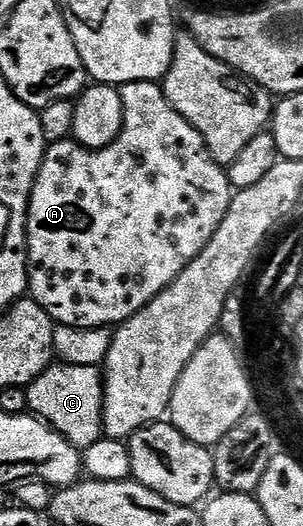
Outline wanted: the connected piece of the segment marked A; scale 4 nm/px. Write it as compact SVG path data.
M140 80L130 84L120 85L123 98L123 130L115 142L105 148L84 148L82 144L72 139L61 140L58 144L49 144L45 149L43 166L37 175L33 192L29 196L29 291L28 295L52 318L54 325L66 324L76 328L109 328L120 326L125 320L130 320L139 310L151 302L179 274L202 250L211 242L215 230L223 222L229 212L229 207L235 195L235 189L229 182L229 173L216 158L209 153L209 147L203 142L199 130L187 122L173 109L171 102L167 102L164 87L151 80Z

